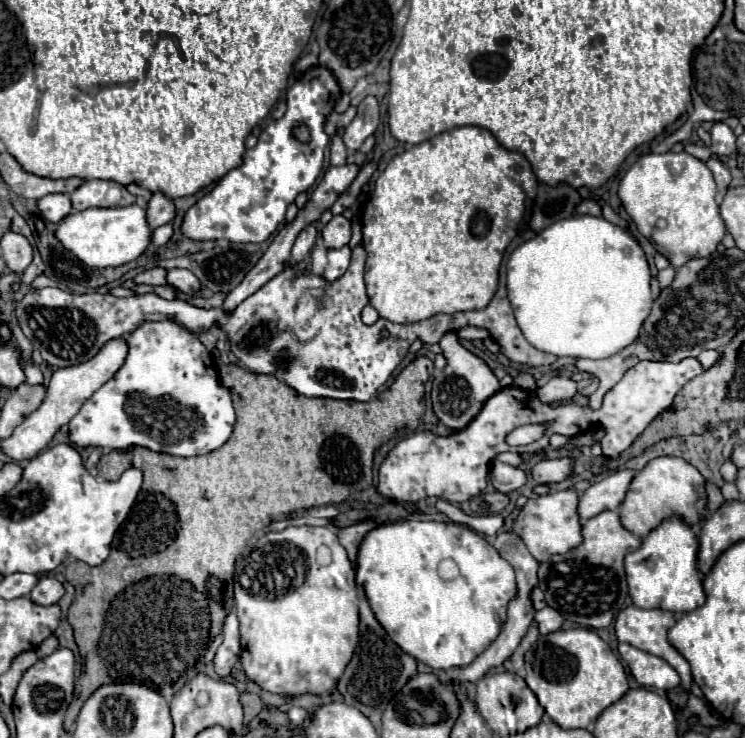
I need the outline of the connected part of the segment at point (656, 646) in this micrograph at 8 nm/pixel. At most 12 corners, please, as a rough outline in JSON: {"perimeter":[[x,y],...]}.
{"perimeter":[[629,606],[615,620],[619,640],[667,660],[681,684],[667,690],[685,708],[689,662],[667,642],[673,612]]}

